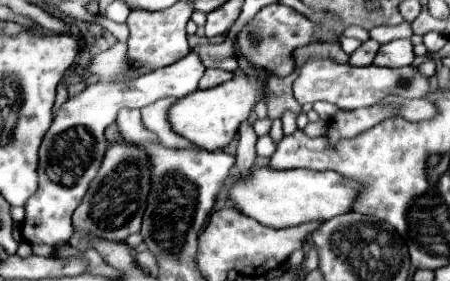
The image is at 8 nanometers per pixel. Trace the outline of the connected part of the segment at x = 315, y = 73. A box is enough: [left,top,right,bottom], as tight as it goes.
[293,58,427,110]

